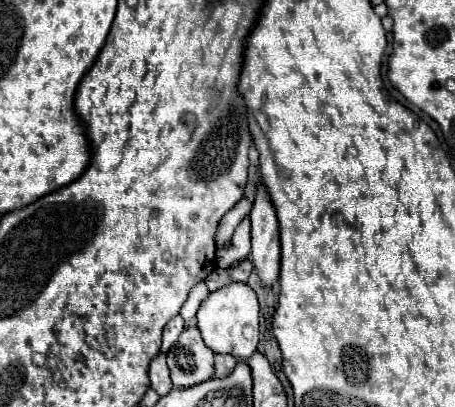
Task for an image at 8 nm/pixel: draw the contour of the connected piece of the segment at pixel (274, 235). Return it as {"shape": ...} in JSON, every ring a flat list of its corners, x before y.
{"shape":[[263,185,251,209,251,261,263,287,279,281,279,223]]}

